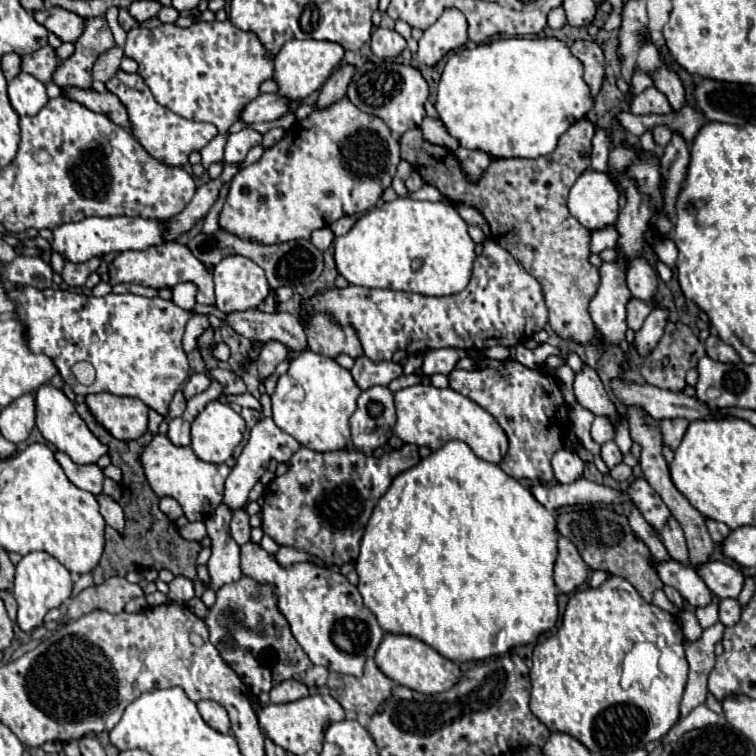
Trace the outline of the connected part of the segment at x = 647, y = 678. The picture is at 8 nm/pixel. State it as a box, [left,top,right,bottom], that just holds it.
[529,577,688,755]

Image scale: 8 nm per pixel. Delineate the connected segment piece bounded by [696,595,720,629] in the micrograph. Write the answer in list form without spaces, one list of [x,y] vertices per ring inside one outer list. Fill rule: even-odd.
[[[714,595],[710,605],[696,609],[696,617],[698,617],[698,621],[700,621],[700,625],[702,625],[704,629],[710,627],[710,625],[714,625],[714,623],[718,621],[718,601],[720,601],[720,599]]]

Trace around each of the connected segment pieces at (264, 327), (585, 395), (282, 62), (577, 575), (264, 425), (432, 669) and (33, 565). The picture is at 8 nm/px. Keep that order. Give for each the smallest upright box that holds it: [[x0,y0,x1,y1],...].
[[226,309,306,351],[574,365,622,425],[274,39,344,99],[554,537,588,593],[224,417,300,509],[376,633,462,693],[12,551,72,633]]

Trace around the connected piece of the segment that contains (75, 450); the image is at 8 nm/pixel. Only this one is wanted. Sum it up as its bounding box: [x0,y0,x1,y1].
[34,383,106,465]

